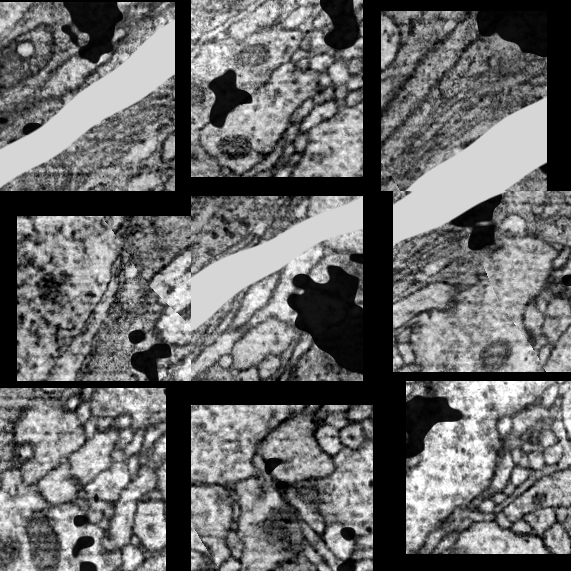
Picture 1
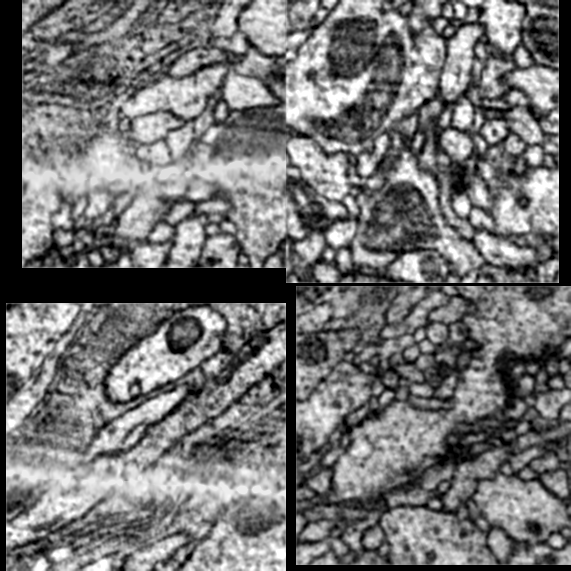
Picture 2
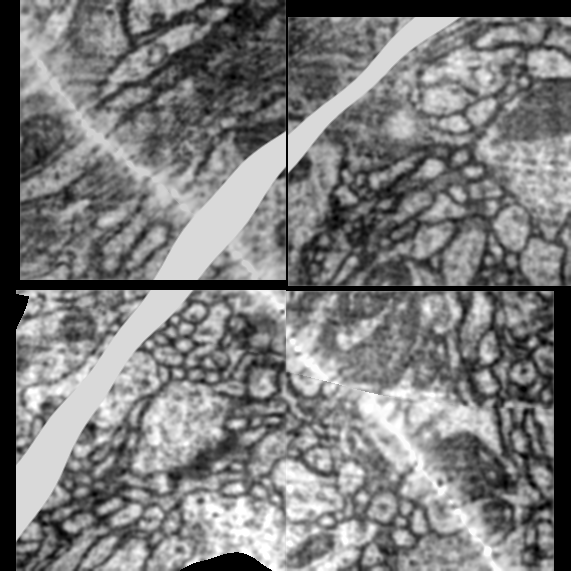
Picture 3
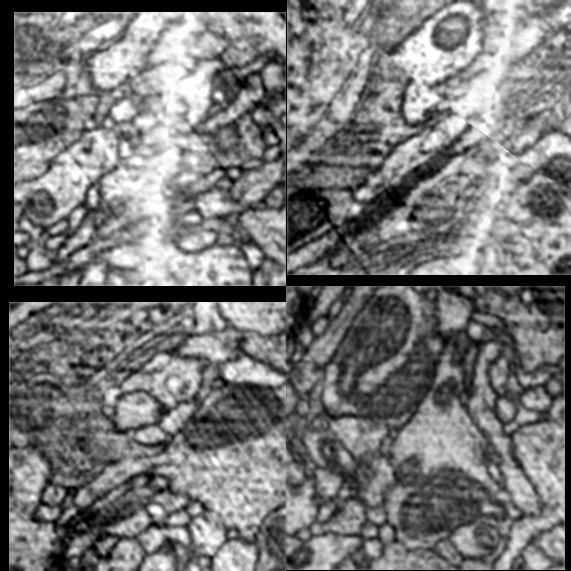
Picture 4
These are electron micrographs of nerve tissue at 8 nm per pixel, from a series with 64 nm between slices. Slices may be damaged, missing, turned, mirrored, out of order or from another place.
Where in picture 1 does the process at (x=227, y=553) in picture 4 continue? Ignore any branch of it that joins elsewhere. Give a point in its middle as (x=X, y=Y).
(x=150, y=527)

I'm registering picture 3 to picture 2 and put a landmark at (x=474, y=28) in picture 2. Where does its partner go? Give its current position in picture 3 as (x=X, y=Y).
(x=515, y=275)

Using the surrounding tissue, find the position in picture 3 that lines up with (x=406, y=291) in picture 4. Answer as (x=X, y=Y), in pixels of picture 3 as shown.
(x=408, y=265)

